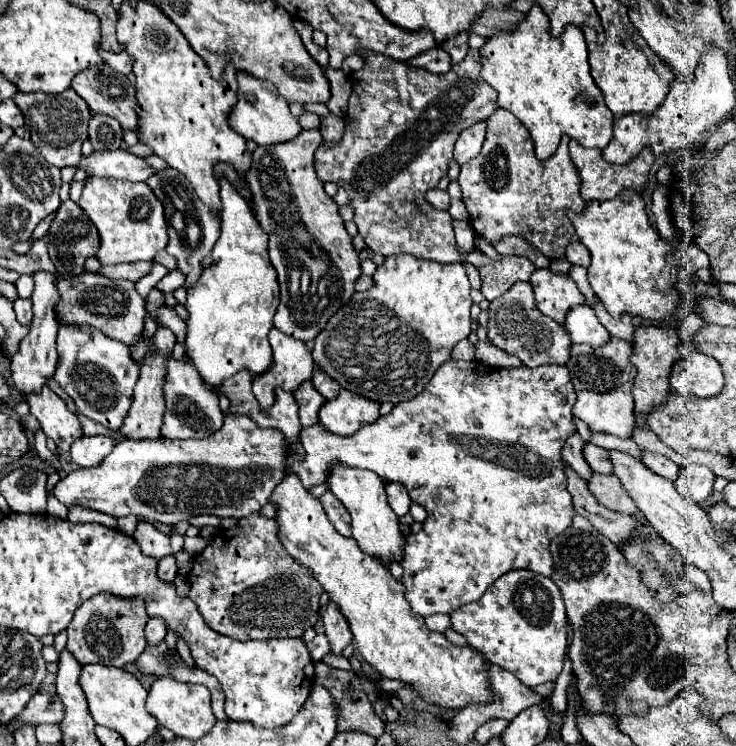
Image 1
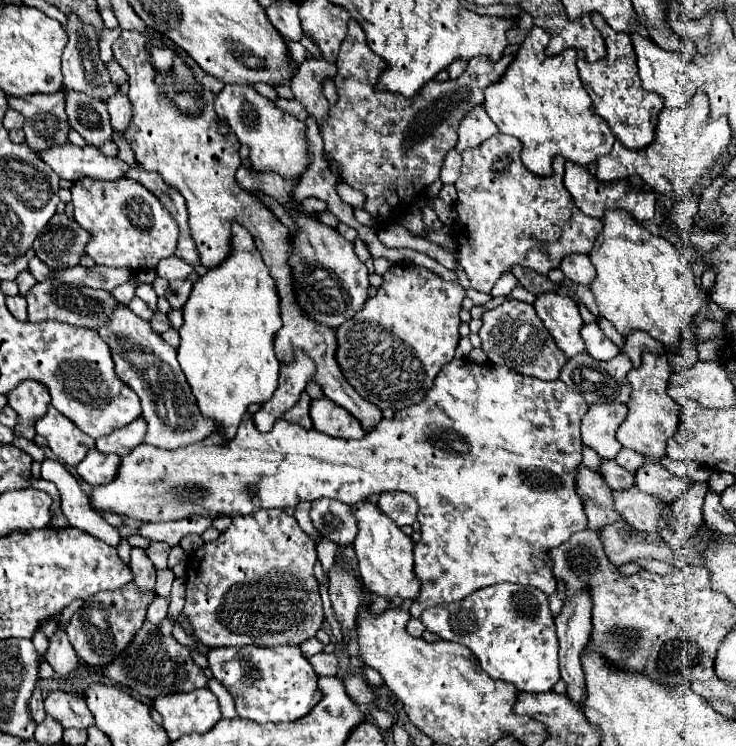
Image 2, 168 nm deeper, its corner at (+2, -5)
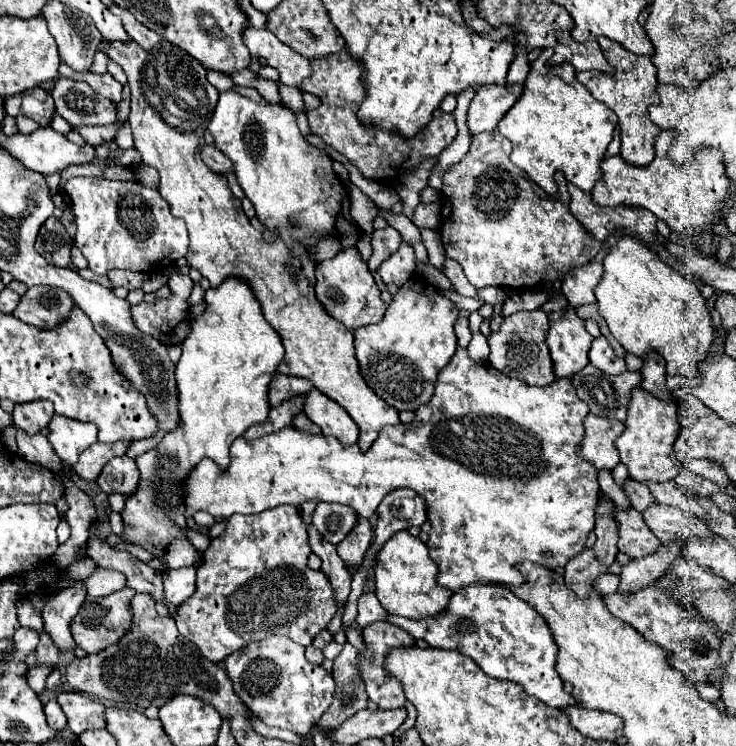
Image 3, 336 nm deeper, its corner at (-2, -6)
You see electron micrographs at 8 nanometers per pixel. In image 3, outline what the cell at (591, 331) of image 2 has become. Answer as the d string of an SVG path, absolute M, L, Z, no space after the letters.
M600 336L600 338L596 338L592 342L588 358L590 358L590 364L594 368L598 368L598 370L602 370L606 374L620 374L622 370L626 370L624 360L614 354L614 350L610 348L610 344L606 342L604 336Z

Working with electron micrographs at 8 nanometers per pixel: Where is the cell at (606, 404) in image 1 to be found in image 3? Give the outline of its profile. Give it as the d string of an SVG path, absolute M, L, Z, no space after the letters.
M588 414L584 418L584 438L578 448L580 458L596 466L598 470L612 470L620 462L614 440L622 434L622 430L624 424L618 420L612 422L608 418Z

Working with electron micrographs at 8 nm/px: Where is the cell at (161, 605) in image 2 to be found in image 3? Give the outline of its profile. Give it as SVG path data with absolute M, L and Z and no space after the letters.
M178 568L164 572L164 596L172 604L182 604L196 590L196 568Z

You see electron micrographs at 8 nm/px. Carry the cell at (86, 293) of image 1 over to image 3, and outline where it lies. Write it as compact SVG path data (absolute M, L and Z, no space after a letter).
M34 286L28 288L26 294L20 298L20 304L18 308L14 308L12 316L30 326L48 330L62 324L72 308L74 302L64 290Z

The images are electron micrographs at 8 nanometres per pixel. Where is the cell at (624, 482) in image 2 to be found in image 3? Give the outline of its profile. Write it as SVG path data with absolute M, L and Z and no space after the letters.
M628 478L626 484L624 484L624 492L626 492L626 496L632 502L632 506L638 512L644 512L650 504L654 504L654 496L650 494L650 490L648 490L646 484L638 484L638 482L634 482L634 480Z

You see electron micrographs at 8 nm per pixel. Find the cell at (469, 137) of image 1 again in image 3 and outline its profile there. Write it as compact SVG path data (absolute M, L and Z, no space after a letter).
M524 84L506 86L482 86L468 108L470 134L498 132L498 122L522 96Z

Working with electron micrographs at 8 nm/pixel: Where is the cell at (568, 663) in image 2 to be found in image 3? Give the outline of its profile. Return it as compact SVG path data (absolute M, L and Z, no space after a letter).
M602 492L600 494L600 502L596 508L596 546L592 550L584 550L582 554L578 554L576 558L572 558L566 564L566 572L564 572L564 580L570 588L574 588L574 592L582 598L588 596L590 592L594 592L592 582L596 576L604 574L608 570L608 566L616 560L618 548L618 528L616 528L616 520L614 520L614 502Z

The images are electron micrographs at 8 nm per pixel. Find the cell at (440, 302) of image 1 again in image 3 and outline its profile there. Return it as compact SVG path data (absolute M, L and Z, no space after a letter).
M424 276L408 280L378 324L362 326L354 332L356 358L364 380L396 410L414 412L428 404L434 392L436 374L450 362L458 348L454 334L456 318L456 304L428 284Z

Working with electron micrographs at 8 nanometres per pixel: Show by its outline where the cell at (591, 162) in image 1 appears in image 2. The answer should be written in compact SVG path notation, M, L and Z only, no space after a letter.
M566 161L566 173L564 173L564 187L570 191L576 207L590 215L590 217L598 217L602 219L604 211L608 207L618 207L618 209L626 209L628 213L632 213L638 221L648 221L654 217L654 203L656 203L656 195L654 191L650 191L650 187L642 185L640 189L632 187L632 183L628 179L618 179L616 183L598 183L598 179L588 171L586 165L578 165L572 161Z

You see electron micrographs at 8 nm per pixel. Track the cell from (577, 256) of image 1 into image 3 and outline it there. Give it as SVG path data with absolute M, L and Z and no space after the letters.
M588 262L582 268L570 270L562 282L562 294L568 300L568 308L578 308L582 304L594 304L594 288L600 282L604 268L600 262Z

